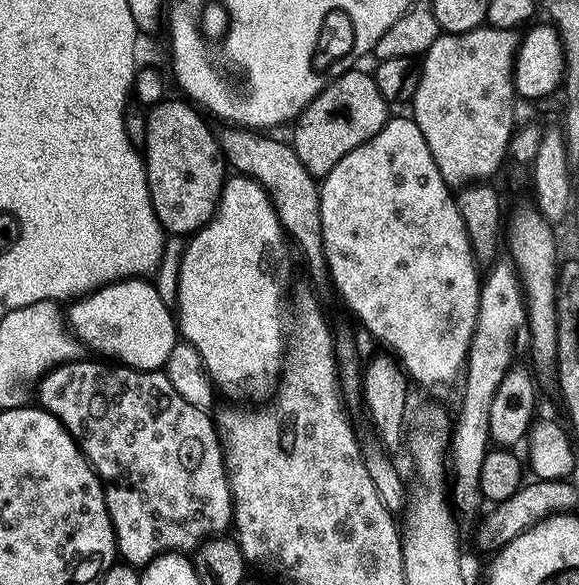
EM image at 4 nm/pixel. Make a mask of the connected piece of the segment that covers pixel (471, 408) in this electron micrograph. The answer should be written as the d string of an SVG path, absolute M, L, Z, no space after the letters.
M502 259L486 274L478 290L476 327L464 366L466 390L462 393L458 418L455 416L452 421L448 446L448 469L452 474L452 505L459 514L474 513L478 509L480 467L492 445L488 423L492 397L505 373L515 364L514 352L518 349L518 341L525 342L528 337L526 299L522 295L522 282L518 280L517 269L509 260Z

